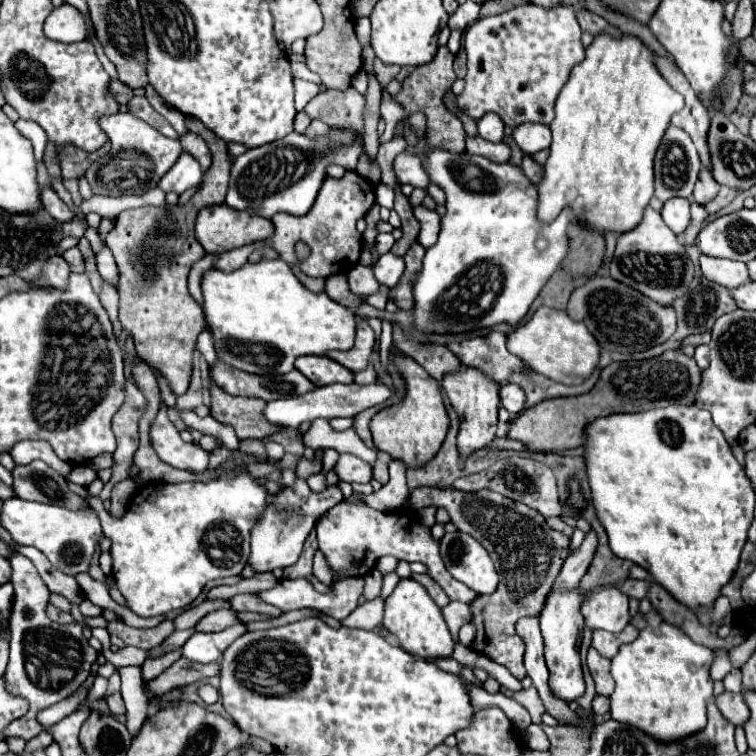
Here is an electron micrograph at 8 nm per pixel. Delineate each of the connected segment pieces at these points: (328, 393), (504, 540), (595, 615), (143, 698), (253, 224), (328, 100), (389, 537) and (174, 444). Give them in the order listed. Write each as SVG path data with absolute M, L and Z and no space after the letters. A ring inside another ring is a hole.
M357 383L351 385L325 385L325 387L317 387L315 391L309 391L305 395L297 395L297 397L283 397L283 399L273 399L267 403L263 415L265 419L269 419L269 423L273 425L281 425L281 427L291 427L297 429L301 423L305 421L315 421L315 419L333 419L333 417L353 417L357 413L361 413L367 407L373 407L377 403L383 403L385 399L389 399L393 395L393 391L389 391L385 385L367 385L361 387Z
M417 487L409 495L415 509L421 507L443 507L447 509L451 523L469 535L473 535L491 555L495 569L499 573L499 585L491 595L479 595L469 603L471 609L471 625L477 629L473 639L473 649L501 665L505 665L517 679L523 679L523 643L515 633L517 619L525 615L541 613L547 593L561 569L569 537L559 531L553 531L543 515L535 509L511 501L499 493L489 489L481 489L477 493L463 493L457 489L437 489L437 487Z
M599 585L593 593L589 593L581 605L581 613L591 631L605 629L619 633L631 621L629 597L625 597L619 587L611 585Z
M140 666L117 667L121 675L121 695L127 707L127 723L129 733L135 735L141 727L141 723L147 717L147 695L143 691L143 679L141 679Z
M213 205L213 207L201 209L199 217L197 217L197 225L195 225L195 237L207 253L225 253L229 249L243 247L253 241L269 239L269 237L273 237L273 233L275 233L275 225L271 223L271 219L265 219L259 215L253 217L249 213L231 209L227 205Z
M353 87L345 91L325 89L315 95L303 109L311 119L321 119L331 129L349 129L355 135L363 135L363 107L365 97Z
M343 501L335 505L327 513L327 517L317 525L319 549L325 553L333 573L345 571L345 575L349 577L363 577L367 571L375 567L377 559L383 555L393 555L409 563L421 561L429 567L429 575L441 585L441 589L449 595L449 599L469 603L477 593L451 577L451 573L445 569L443 559L439 555L439 541L431 537L429 529L423 527L417 515L413 513L415 513L413 509L397 509L397 511L383 513L367 505L349 505Z
M165 409L165 417L157 415L151 425L151 443L157 455L171 467L185 469L191 473L203 473L209 465L211 453L199 447L197 443L183 441L175 425L169 421L167 409Z

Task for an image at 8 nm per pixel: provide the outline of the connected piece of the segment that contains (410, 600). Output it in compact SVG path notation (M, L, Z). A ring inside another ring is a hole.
M411 577L399 579L395 591L385 599L385 617L383 625L399 639L399 645L421 657L421 659L431 659L431 657L449 657L453 653L455 641L447 629L447 623L443 619L441 607L429 597L427 589L421 587Z

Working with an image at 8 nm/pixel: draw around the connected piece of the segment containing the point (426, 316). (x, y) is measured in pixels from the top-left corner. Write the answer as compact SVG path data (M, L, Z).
M407 121L401 123L401 137L407 141L407 151L421 159L429 181L447 195L447 213L441 219L439 241L427 249L423 269L415 281L417 329L423 333L463 333L495 323L519 323L541 287L567 255L567 225L571 223L573 211L565 207L553 223L543 223L537 217L537 185L527 179L519 165L511 165L509 161L495 163L467 151L453 153L443 147L431 147L427 135L419 135Z

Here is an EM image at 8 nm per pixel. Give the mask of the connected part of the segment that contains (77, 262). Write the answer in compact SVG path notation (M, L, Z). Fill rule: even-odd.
M71 247L71 249L67 249L67 251L63 253L63 257L65 257L65 261L69 263L69 267L71 267L73 273L81 273L81 271L85 271L85 261L83 261L83 255L81 255L79 247Z

